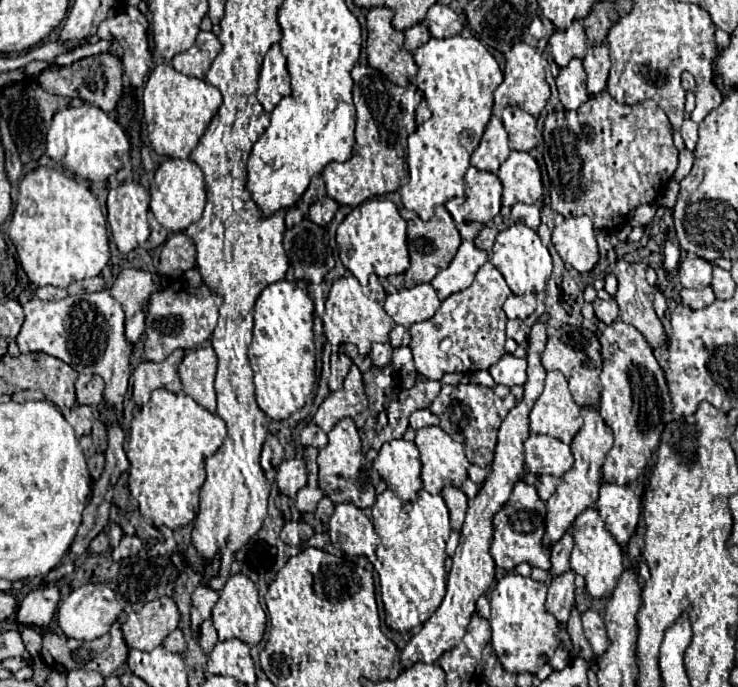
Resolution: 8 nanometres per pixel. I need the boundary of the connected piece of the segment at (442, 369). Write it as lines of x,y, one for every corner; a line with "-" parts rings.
485,262
473,284
467,290
451,294
441,302
433,318
413,324
411,332
411,352
415,358
415,368
419,374
431,380
441,380
447,372
473,374
477,370
489,370
505,354
505,324
507,316
503,312
503,302
511,294
503,274

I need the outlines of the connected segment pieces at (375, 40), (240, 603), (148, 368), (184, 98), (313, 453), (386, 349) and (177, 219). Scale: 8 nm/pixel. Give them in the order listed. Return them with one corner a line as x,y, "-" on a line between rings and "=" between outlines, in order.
371,8
367,12
367,60
393,84
407,86
418,68
411,52
403,46
403,32
397,32
391,20
391,8
=
233,574
227,578
221,596
213,608
213,626
219,634
219,640
229,640
229,638
239,638
249,646
255,646
261,642
263,634
267,628
267,616
257,596
257,586
247,578
245,574
=
175,350
163,362
141,362
133,370
133,400
137,406
149,402
155,388
165,388
169,392
181,392
181,380
177,366
183,360
183,350
=
159,64
149,74
143,94
145,120
151,146
157,154
169,158
189,158
199,138
207,130
211,118
217,114
223,98
209,82
177,72
171,64
=
305,448
305,462
307,462
307,470
309,470
309,486
315,488
317,486
317,450
315,448
=
385,342
385,344
373,344
373,350
371,350
373,364
379,366
379,368
389,364
391,362
391,352
393,352
393,348
391,348
389,342
=
165,160
159,170
155,172
155,178
151,182
151,212
155,214
157,222
167,232
183,232
189,224
197,222
203,214
207,202
205,194
205,178
201,168
191,160

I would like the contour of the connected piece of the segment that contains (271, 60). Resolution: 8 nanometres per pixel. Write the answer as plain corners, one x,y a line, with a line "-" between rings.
273,44
261,66
257,100
261,102
265,112
271,112
279,104
279,100
289,94
291,94
291,82
285,66
285,56
281,54
279,44

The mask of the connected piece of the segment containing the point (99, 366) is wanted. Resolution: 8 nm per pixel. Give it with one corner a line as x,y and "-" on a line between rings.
109,290
93,294
81,292
77,296
67,296
53,302
31,298
23,308
25,322
17,336
19,350
23,354
45,352
73,366
79,374
99,374
105,380
105,402
111,406
101,408
101,420
107,424
115,418
121,418
121,404
127,392
127,380
131,376
129,356
133,346
125,338
125,314
121,304
109,294

